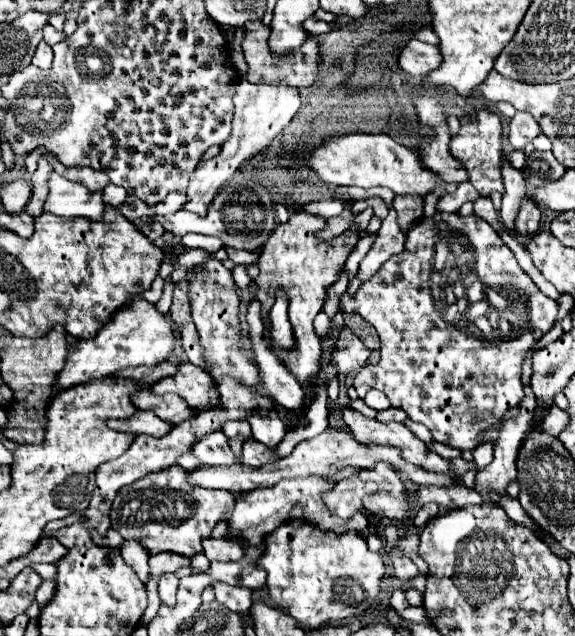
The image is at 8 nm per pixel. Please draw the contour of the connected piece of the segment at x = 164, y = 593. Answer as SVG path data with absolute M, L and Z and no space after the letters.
M162 574L158 582L158 594L160 600L168 606L174 606L176 602L176 590L178 590L178 578L174 574Z

